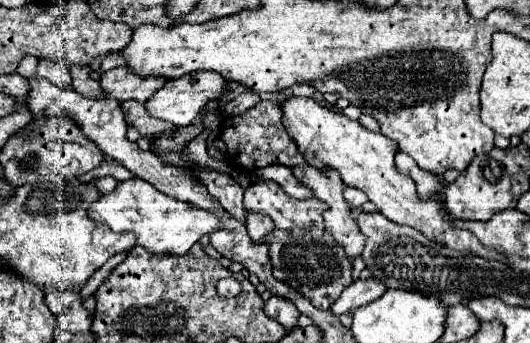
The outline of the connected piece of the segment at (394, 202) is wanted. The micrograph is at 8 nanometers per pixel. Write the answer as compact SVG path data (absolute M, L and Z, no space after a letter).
M290 96L280 104L280 110L282 110L282 124L288 136L300 148L306 162L316 168L338 170L342 182L346 186L362 190L388 220L412 226L420 230L428 240L436 240L448 248L472 250L478 256L500 260L500 256L496 256L492 248L484 248L480 240L472 236L472 232L452 228L438 212L438 204L434 200L428 200L424 202L424 206L420 206L420 200L416 196L416 182L408 174L400 174L394 168L396 144L388 136L382 136L380 132L370 132L358 120L352 122L342 112L330 110L320 102L316 102L314 98Z

